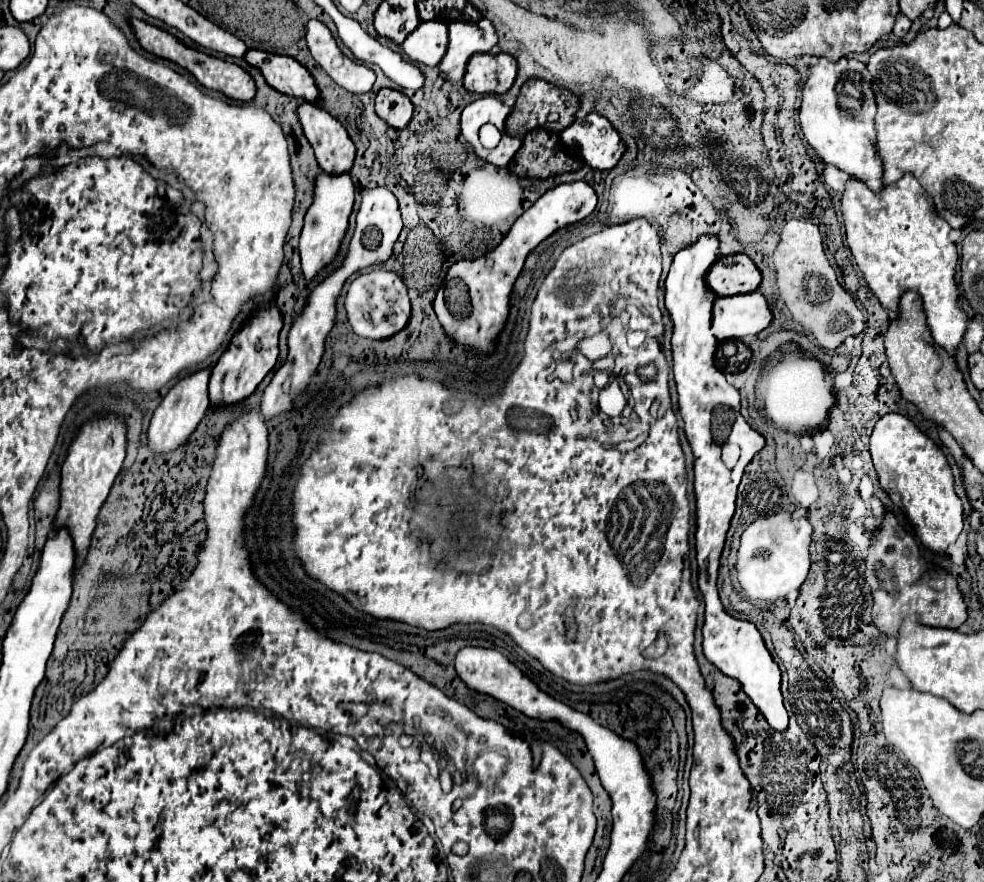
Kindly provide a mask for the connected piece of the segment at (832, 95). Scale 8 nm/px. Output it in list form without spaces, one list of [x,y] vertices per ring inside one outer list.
[[[819,58],[819,64],[811,66],[811,74],[803,86],[801,100],[801,132],[817,156],[825,164],[833,164],[849,176],[859,178],[871,190],[883,190],[883,162],[875,150],[877,106],[875,94],[871,90],[871,74],[865,64],[855,58],[841,58],[839,62]]]

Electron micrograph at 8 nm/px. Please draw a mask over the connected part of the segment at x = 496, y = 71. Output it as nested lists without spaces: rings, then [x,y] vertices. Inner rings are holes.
[[[473,54],[465,72],[465,88],[477,94],[503,94],[517,76],[517,62],[511,54]]]

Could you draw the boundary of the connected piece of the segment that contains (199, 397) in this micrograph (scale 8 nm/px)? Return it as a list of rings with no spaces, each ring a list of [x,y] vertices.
[[[203,368],[203,370],[197,370],[193,374],[187,374],[161,400],[159,408],[155,410],[155,414],[151,418],[151,426],[149,426],[149,432],[147,432],[147,436],[149,436],[149,448],[157,456],[165,454],[165,452],[171,452],[177,446],[185,444],[187,438],[191,436],[191,432],[201,422],[205,410],[209,408],[209,394],[207,394],[209,376],[211,376],[211,368]]]

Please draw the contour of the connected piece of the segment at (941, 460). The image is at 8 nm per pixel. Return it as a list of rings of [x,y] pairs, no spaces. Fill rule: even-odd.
[[[885,414],[871,434],[871,458],[879,486],[907,516],[921,544],[933,554],[945,554],[963,530],[963,508],[955,494],[953,472],[943,450],[909,418],[901,414]]]

